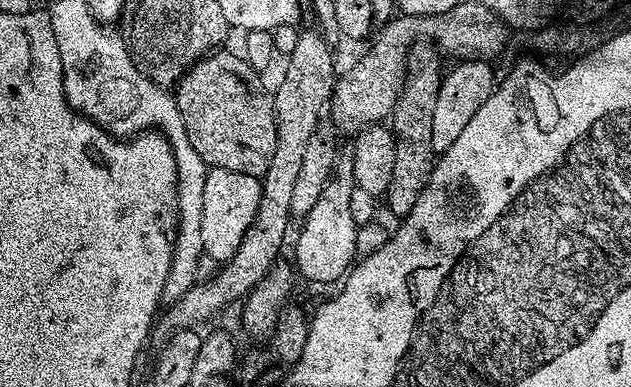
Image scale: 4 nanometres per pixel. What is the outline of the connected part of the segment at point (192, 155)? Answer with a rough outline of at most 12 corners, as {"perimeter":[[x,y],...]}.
{"perimeter":[[181,128],[168,134],[178,164],[174,261],[162,291],[179,300],[195,284],[202,187],[208,166]]}

